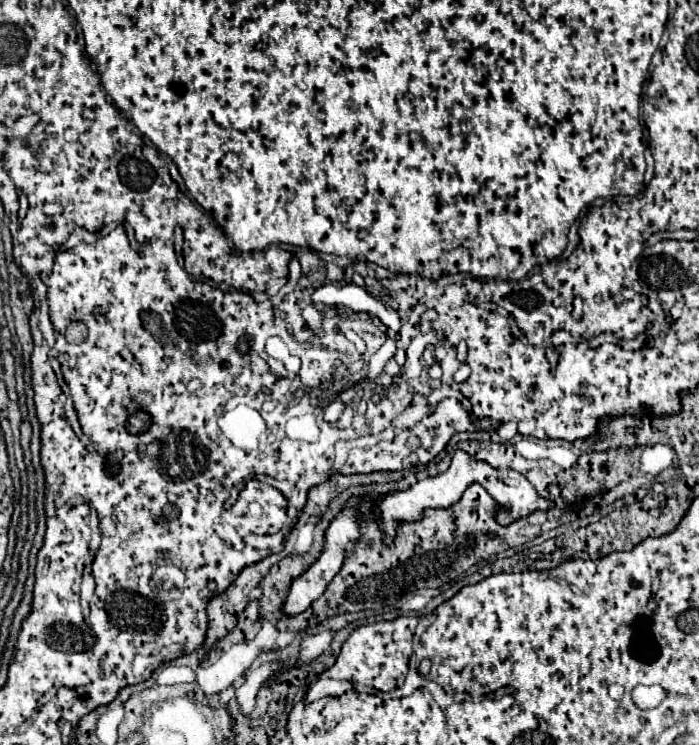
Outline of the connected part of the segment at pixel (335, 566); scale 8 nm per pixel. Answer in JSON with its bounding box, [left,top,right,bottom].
[285,499,359,615]

